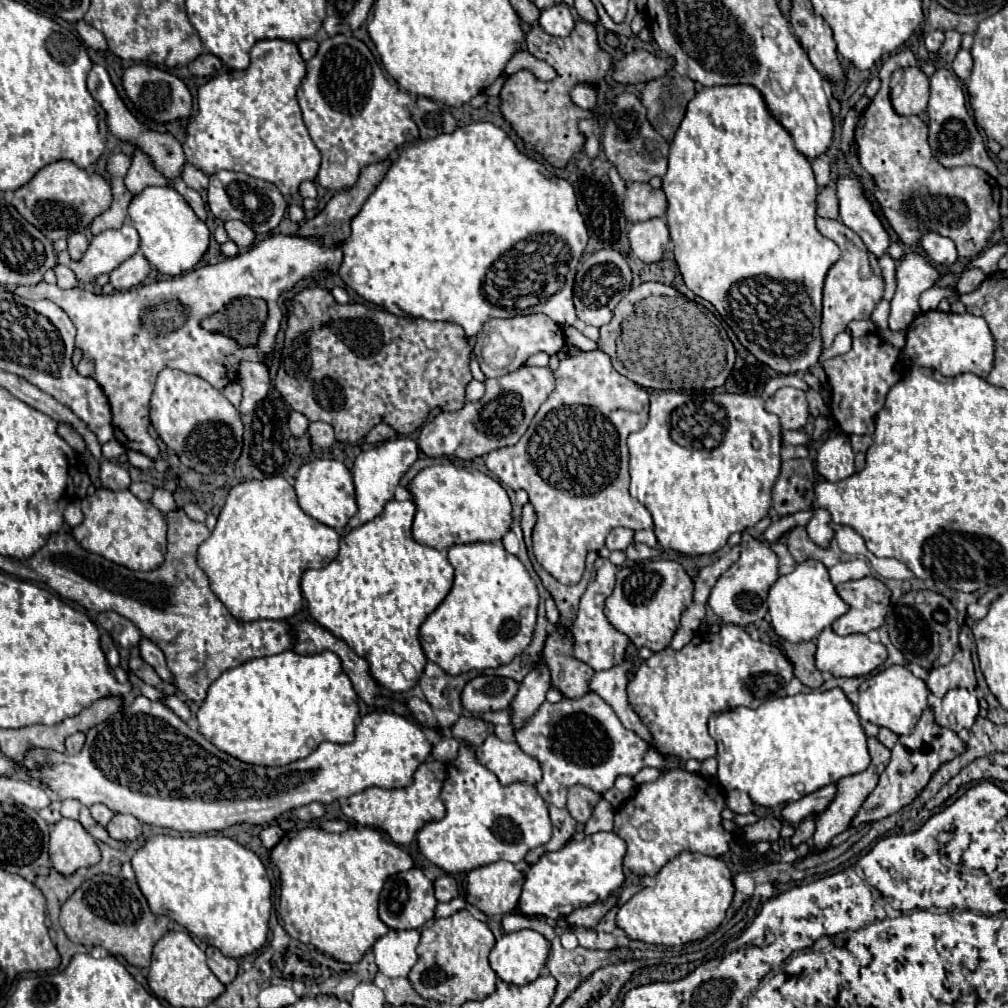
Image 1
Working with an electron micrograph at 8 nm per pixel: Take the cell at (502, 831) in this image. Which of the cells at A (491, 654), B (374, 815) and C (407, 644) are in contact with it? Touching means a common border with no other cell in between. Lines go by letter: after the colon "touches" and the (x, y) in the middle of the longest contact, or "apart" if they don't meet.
A: apart
B: touches (441, 800)
C: apart

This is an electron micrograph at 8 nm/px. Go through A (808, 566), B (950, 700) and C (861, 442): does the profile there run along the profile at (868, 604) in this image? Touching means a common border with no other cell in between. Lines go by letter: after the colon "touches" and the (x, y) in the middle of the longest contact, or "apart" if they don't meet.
A: touches (844, 601)
B: apart
C: apart

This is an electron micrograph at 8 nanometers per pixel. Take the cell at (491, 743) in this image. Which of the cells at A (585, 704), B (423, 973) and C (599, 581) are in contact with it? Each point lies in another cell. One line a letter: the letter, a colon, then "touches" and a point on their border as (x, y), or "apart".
A: touches (534, 757)
B: apart
C: apart

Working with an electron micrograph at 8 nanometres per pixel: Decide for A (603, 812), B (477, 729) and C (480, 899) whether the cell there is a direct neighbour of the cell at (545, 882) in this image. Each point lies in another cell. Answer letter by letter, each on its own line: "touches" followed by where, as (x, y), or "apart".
A: touches (597, 832)
B: apart
C: touches (521, 891)

